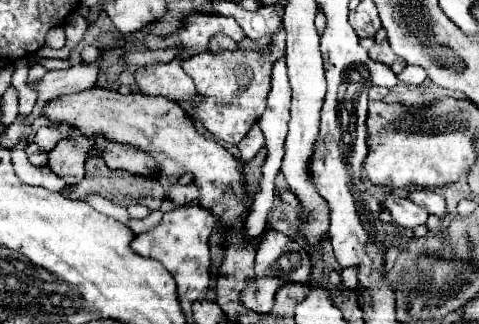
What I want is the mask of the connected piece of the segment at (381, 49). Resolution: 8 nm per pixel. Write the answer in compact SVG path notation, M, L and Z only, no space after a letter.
M382 28L376 32L376 44L368 50L368 54L370 54L370 58L374 58L374 60L378 60L378 62L388 64L396 74L400 74L400 72L406 68L406 62L392 52L390 42L388 42L388 38L386 38L386 32L384 32Z

